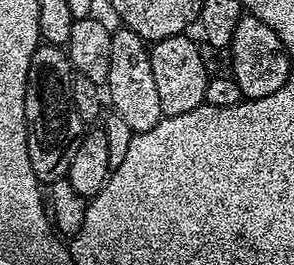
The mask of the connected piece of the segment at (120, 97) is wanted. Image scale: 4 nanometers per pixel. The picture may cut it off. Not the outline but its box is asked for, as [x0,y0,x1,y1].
[104,26,162,133]

